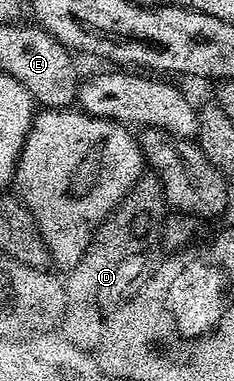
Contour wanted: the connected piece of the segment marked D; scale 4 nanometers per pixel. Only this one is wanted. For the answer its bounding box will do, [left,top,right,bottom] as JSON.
[61,173,168,352]

